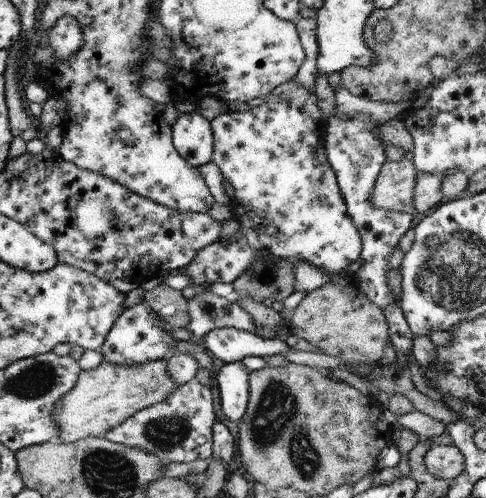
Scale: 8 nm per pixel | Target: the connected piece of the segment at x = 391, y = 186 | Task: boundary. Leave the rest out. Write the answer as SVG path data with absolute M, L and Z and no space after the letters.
M407 160L388 161L381 166L372 190L372 206L382 210L402 212L418 217L415 207L415 186L418 170L415 163Z

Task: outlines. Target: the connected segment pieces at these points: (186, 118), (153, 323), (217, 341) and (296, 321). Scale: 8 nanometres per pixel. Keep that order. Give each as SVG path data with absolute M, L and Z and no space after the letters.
M196 110L191 113L179 114L171 126L174 133L174 145L180 156L196 168L204 166L212 158L214 130L211 122Z
M145 301L126 309L119 316L118 322L111 328L107 335L107 342L100 349L104 360L108 364L116 366L132 366L132 364L146 364L154 360L164 360L175 353L174 347L178 340L174 339L164 328L165 321L160 319L160 313L156 313Z
M228 327L211 330L205 340L205 348L225 364L241 361L246 356L264 358L276 354L286 354L292 350L286 339L278 337L264 339L255 333Z
M337 279L307 292L296 306L290 326L292 334L316 346L320 353L336 356L352 366L379 364L390 340L390 325L383 309L368 300L357 285L348 286Z

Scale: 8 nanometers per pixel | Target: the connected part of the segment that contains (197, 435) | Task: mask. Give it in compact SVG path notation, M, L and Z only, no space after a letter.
M196 377L179 385L166 400L152 404L125 420L105 436L114 444L128 448L141 448L160 457L165 464L194 462L198 459L211 459L213 456L212 426L216 422L213 387L204 386Z

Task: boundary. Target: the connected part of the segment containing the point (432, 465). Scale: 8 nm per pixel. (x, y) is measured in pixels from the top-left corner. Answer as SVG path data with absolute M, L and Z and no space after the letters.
M434 444L424 456L424 464L432 476L449 482L462 474L466 466L466 457L454 444Z

